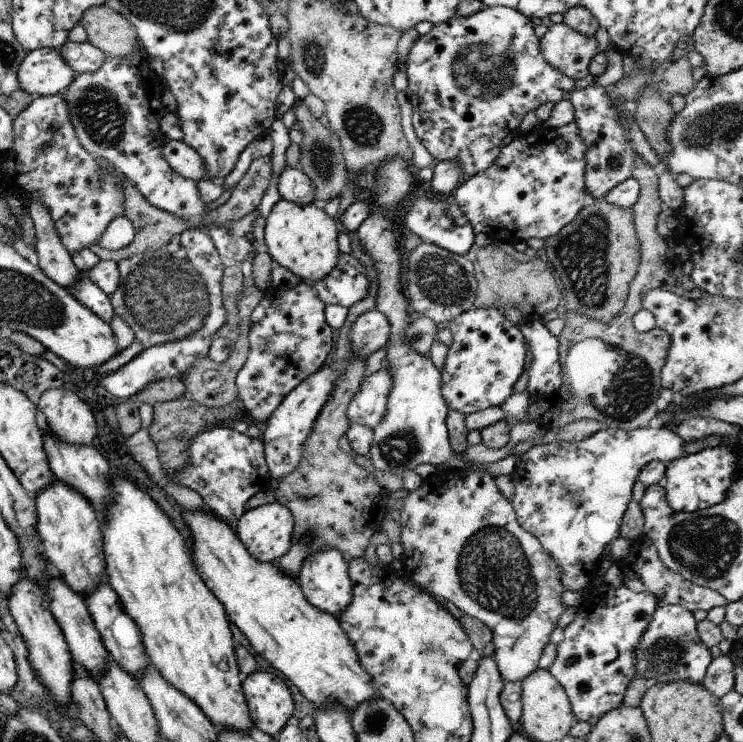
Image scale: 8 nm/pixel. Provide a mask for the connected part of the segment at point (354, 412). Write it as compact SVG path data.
M386 364L374 374L366 375L347 410L350 424L356 423L371 429L376 427L385 415L391 384L391 374Z

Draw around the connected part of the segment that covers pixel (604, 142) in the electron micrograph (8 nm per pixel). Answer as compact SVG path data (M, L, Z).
M590 85L586 89L572 92L569 101L574 105L574 121L577 122L579 133L587 146L587 165L583 176L585 191L594 199L605 198L610 190L632 176L636 152L627 139L627 132L621 128L619 113L607 95L607 88Z

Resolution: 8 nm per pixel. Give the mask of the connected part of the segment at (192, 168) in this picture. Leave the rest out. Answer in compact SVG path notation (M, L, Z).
M183 140L166 142L163 155L170 166L187 179L199 181L207 175L205 160Z

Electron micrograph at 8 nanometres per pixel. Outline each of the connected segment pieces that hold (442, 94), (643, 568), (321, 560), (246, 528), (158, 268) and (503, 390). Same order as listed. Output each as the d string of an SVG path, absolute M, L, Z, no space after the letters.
M503 6L486 7L481 11L475 12L472 16L467 17L456 14L447 21L435 24L427 34L420 35L414 44L412 44L406 58L408 88L405 90L405 95L410 100L410 104L412 104L414 132L416 132L418 140L422 142L424 148L436 160L454 161L461 168L462 175L466 174L466 176L473 177L479 172L484 172L487 168L490 168L499 157L500 151L502 150L500 147L502 140L519 128L520 122L524 120L524 116L530 110L536 110L541 104L547 102L556 104L559 100L562 100L564 92L568 92L574 86L575 82L571 78L564 76L562 72L556 70L544 60L542 52L540 52L540 47L540 39L534 33L534 25L531 19L513 8Z
M642 536L635 539L629 548L629 554L617 565L622 571L624 585L630 590L639 592L652 592L657 596L659 604L681 606L687 608L690 612L696 610L711 611L714 607L726 606L727 600L716 591L694 585L693 582L687 581L682 575L671 571L661 560L656 547L648 538Z
M337 548L322 549L308 555L300 567L299 573L295 576L301 586L304 596L310 604L337 616L350 604L352 596L352 583L348 574L347 562Z
M277 500L246 510L235 523L237 535L246 545L247 551L255 559L265 563L277 563L287 553L292 544L294 525L292 511Z
M164 244L158 250L144 251L117 265L120 284L112 295L113 309L116 316L131 325L144 349L199 331L208 312L207 290L205 280L186 259L170 254Z
M489 307L488 309L471 309L452 319L449 325L453 336L444 366L441 370L442 396L450 411L461 412L464 416L500 407L515 390L515 384L524 372L525 360L529 351L522 331L504 317L504 311Z

